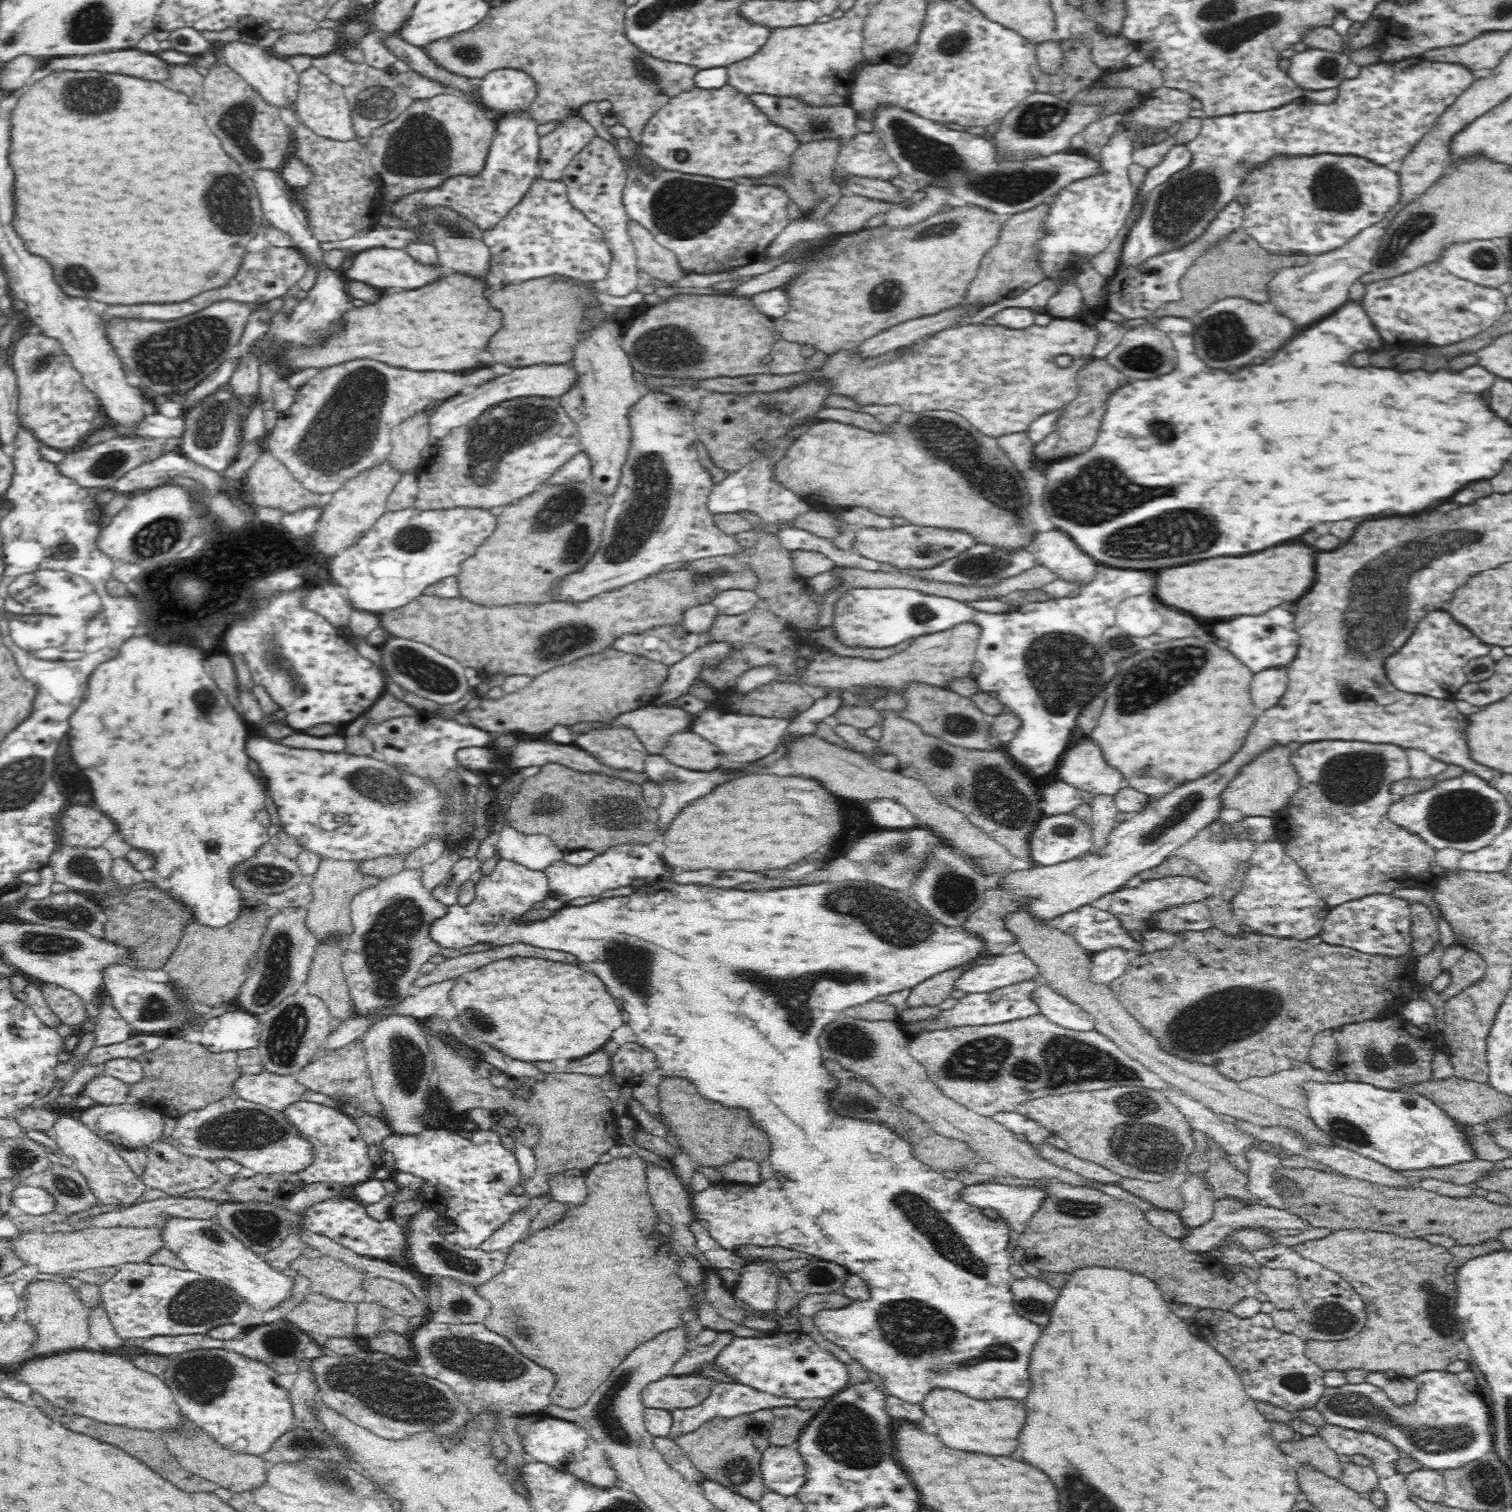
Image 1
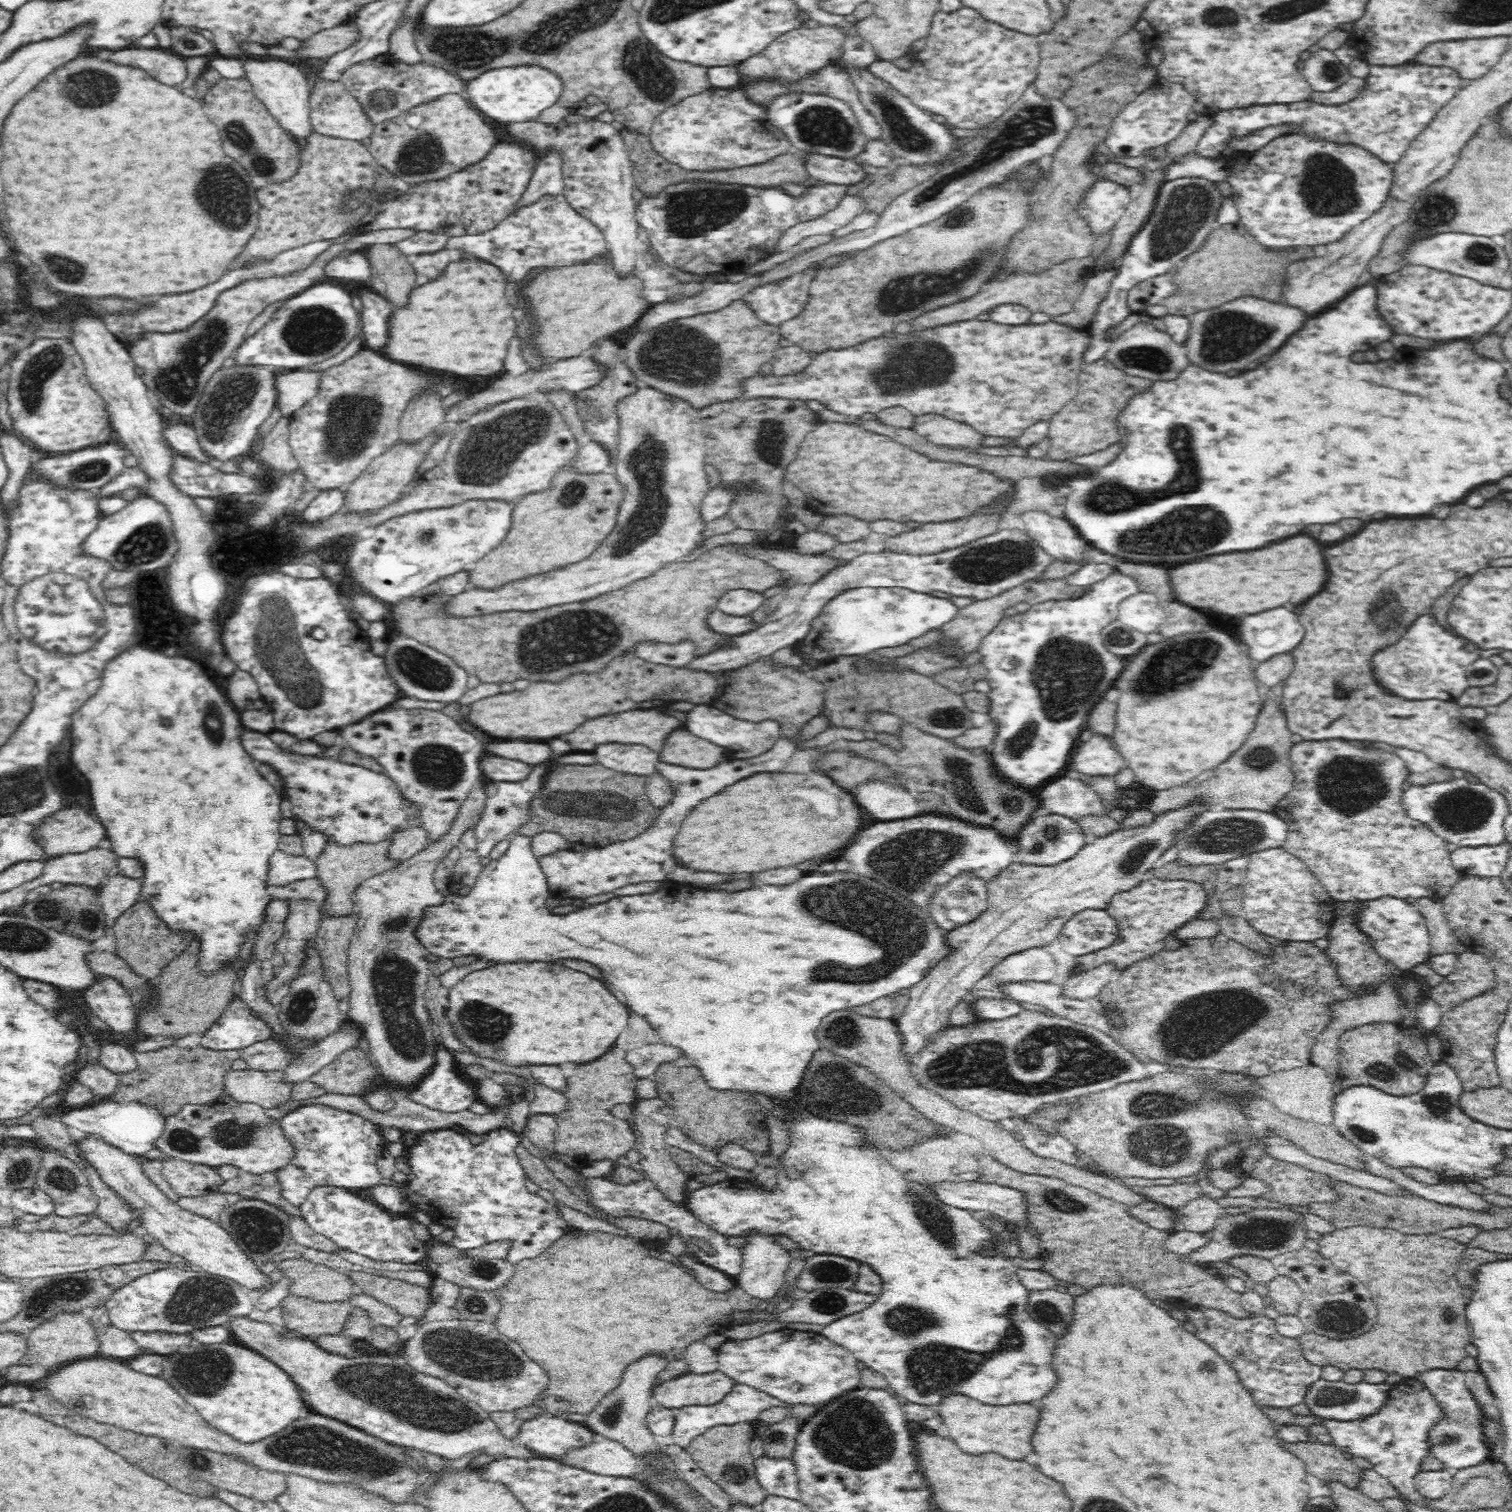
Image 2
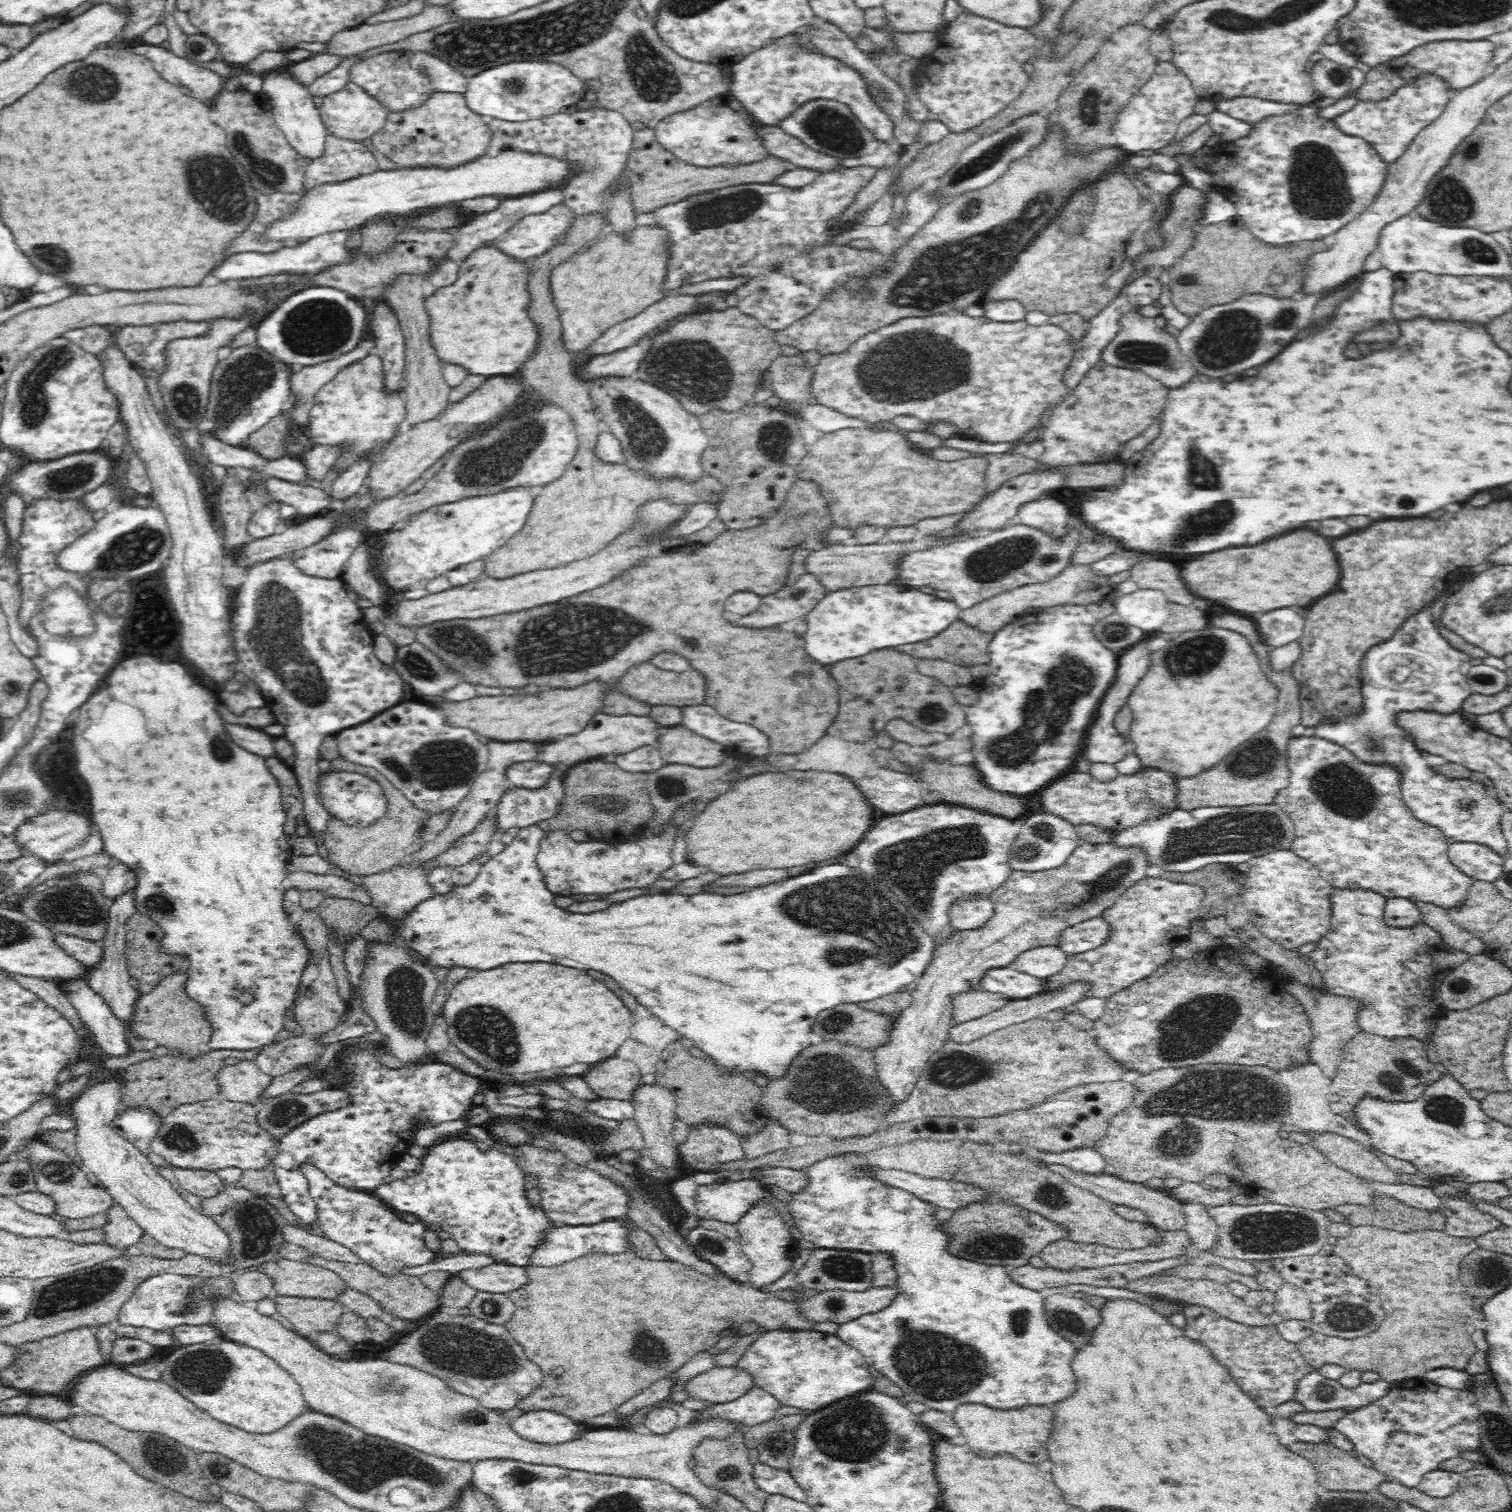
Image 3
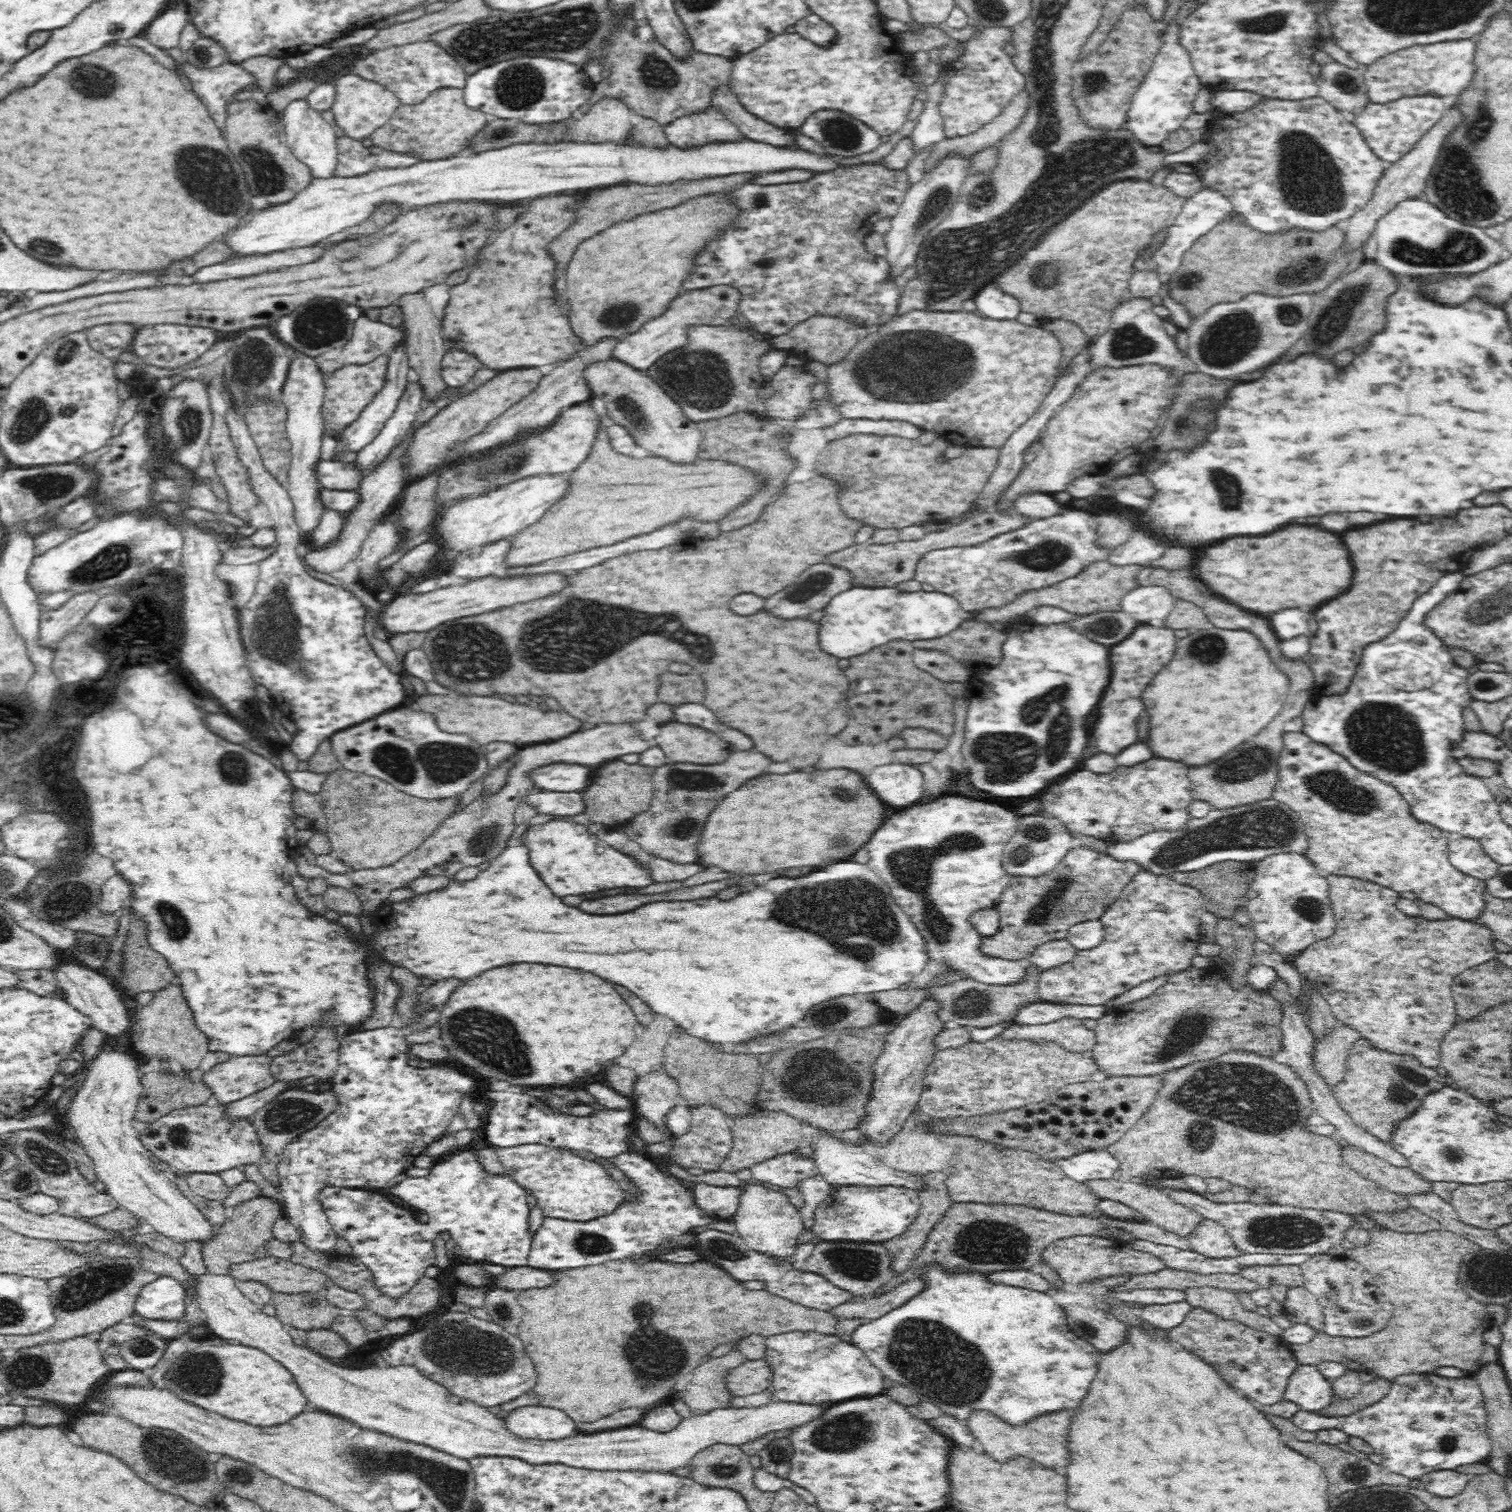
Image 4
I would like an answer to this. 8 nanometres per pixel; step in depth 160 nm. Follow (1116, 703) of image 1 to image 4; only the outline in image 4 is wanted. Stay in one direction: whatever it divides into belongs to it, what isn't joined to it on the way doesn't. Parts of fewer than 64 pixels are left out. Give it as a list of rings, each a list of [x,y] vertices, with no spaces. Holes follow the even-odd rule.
[[[1210,628],[1210,630],[1191,630],[1189,636],[1184,638],[1177,638],[1176,646],[1174,649],[1174,656],[1172,660],[1152,678],[1152,682],[1146,686],[1146,690],[1142,692],[1142,704],[1144,704],[1144,710],[1148,714],[1148,726],[1150,726],[1150,734],[1148,734],[1148,748],[1150,752],[1156,756],[1156,758],[1166,758],[1166,760],[1174,760],[1174,762],[1182,762],[1186,766],[1204,766],[1222,758],[1224,754],[1228,754],[1232,748],[1240,746],[1242,742],[1246,742],[1248,738],[1256,736],[1262,728],[1266,728],[1272,718],[1276,714],[1280,714],[1282,710],[1282,702],[1286,698],[1286,692],[1288,692],[1288,680],[1286,676],[1274,668],[1274,664],[1270,662],[1266,650],[1262,648],[1262,644],[1250,634],[1250,632],[1244,632],[1244,630],[1218,630],[1218,628]]]

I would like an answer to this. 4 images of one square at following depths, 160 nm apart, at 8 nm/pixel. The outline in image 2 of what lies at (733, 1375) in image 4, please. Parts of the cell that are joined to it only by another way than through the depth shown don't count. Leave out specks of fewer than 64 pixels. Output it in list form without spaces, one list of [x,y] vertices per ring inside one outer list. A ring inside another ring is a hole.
[[[720,1371],[710,1374],[686,1373],[681,1377],[662,1381],[651,1390],[652,1401],[664,1408],[710,1406],[730,1392],[734,1381]]]

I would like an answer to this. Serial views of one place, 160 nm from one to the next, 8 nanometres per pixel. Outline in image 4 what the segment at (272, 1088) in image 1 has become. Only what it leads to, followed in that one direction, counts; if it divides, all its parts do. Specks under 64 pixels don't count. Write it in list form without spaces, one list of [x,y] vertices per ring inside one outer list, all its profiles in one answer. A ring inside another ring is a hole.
[[[266,1054],[232,1056],[204,1072],[203,1081],[218,1102],[228,1105],[276,1082],[269,1069],[270,1059]]]

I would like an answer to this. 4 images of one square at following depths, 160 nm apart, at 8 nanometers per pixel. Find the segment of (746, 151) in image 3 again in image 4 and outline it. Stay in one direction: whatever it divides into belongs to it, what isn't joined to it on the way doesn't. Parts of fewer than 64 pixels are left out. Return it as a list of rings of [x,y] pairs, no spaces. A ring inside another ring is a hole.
[[[712,104],[704,110],[675,118],[663,125],[663,131],[669,144],[680,150],[746,140],[738,127]]]

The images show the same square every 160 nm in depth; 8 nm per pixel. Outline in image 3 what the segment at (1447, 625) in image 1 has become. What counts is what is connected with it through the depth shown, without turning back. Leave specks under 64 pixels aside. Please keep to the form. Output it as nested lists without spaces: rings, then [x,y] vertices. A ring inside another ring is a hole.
[[[1428,606],[1426,609],[1420,610],[1418,614],[1405,619],[1390,640],[1374,646],[1374,650],[1368,650],[1366,660],[1361,662],[1361,666],[1361,694],[1365,709],[1362,718],[1358,718],[1358,720],[1350,718],[1337,725],[1321,725],[1318,730],[1313,730],[1310,734],[1344,746],[1362,762],[1388,763],[1398,767],[1403,775],[1401,785],[1403,802],[1419,821],[1439,828],[1454,842],[1482,844],[1506,858],[1508,848],[1501,820],[1508,809],[1503,801],[1491,789],[1484,788],[1469,779],[1448,779],[1444,775],[1436,774],[1426,763],[1424,755],[1419,755],[1422,752],[1414,747],[1414,743],[1406,737],[1402,730],[1394,727],[1394,714],[1400,710],[1434,710],[1441,714],[1450,714],[1451,711],[1461,712],[1461,704],[1473,693],[1467,679],[1467,674],[1472,666],[1472,658],[1466,652],[1451,646],[1440,635],[1433,623],[1432,610]]]

